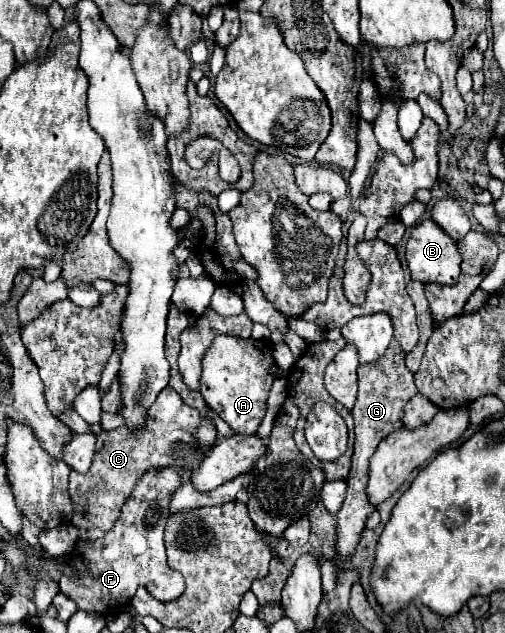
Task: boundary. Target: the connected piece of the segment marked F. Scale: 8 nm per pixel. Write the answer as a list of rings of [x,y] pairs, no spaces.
[[[166,467],[162,471],[146,473],[126,501],[120,519],[110,529],[108,535],[94,541],[80,541],[70,555],[68,563],[76,569],[74,575],[60,577],[60,591],[74,599],[80,609],[92,611],[104,617],[122,613],[136,593],[138,587],[156,585],[160,601],[174,601],[184,591],[184,577],[172,571],[166,561],[164,545],[164,525],[170,517],[168,503],[174,489],[182,483],[182,471]]]

